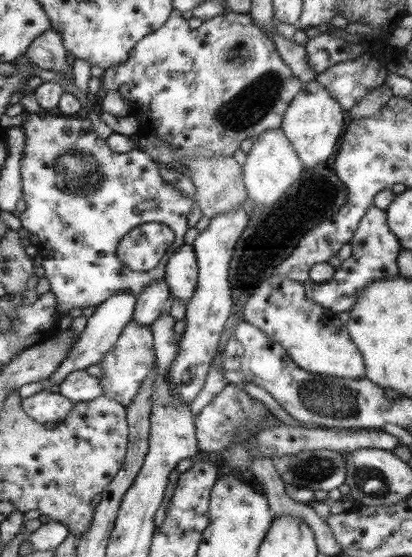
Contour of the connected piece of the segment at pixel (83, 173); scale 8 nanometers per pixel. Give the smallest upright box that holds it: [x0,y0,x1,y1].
[19,111,194,319]

